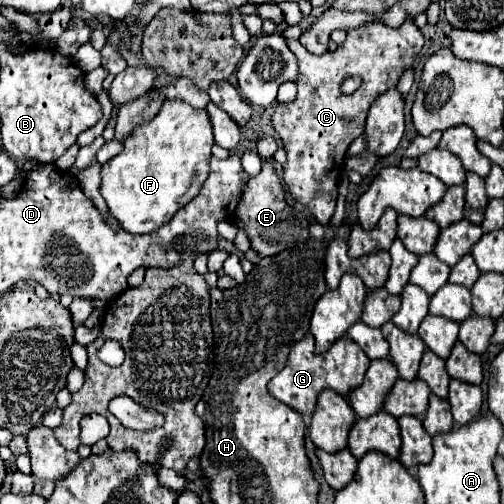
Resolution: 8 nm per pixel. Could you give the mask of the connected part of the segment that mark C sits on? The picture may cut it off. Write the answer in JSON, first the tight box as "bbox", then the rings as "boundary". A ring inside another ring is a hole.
{"bbox":[272,22,424,226],"boundary":[[[372,22],[372,26],[362,26],[360,30],[350,30],[344,44],[338,46],[334,52],[326,52],[322,56],[308,54],[304,46],[300,46],[298,40],[288,40],[288,48],[298,58],[298,78],[294,80],[298,86],[298,94],[292,104],[278,104],[276,112],[272,114],[272,126],[278,132],[284,150],[288,154],[284,164],[284,184],[290,190],[290,196],[304,204],[310,210],[312,220],[326,226],[336,210],[336,198],[338,198],[338,178],[340,178],[340,166],[344,164],[344,154],[352,140],[356,140],[364,132],[366,114],[372,102],[388,88],[396,86],[406,66],[412,66],[414,58],[420,54],[424,46],[422,32],[414,26],[414,22],[404,22],[400,30],[388,30],[388,26],[380,26],[380,22]],[[346,76],[360,76],[362,86],[354,94],[346,96],[340,92],[340,84]]]}

